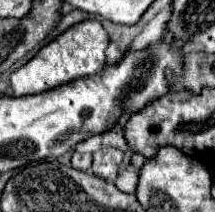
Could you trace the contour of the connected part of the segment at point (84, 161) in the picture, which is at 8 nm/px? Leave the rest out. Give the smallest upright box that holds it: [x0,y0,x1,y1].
[72,153,92,171]

